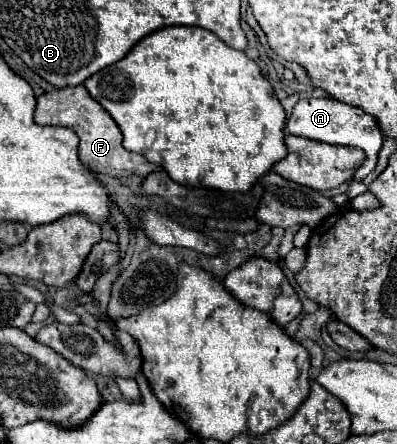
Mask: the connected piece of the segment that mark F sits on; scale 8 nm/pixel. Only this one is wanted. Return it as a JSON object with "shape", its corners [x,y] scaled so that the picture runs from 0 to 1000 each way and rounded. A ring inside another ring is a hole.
{"shape":[[[212,194],[151,198],[131,207],[111,207],[96,216],[96,234],[86,248],[86,275],[106,284],[166,284],[181,288],[202,311],[202,360],[242,392],[267,396],[327,396],[327,392],[378,392],[393,387],[398,374],[373,365],[358,347],[322,342],[307,329],[307,297],[282,261],[222,212]]]}

